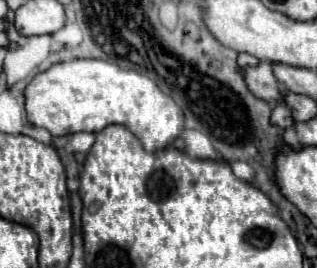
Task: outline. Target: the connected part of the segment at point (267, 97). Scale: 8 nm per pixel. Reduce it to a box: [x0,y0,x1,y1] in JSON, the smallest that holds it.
[242,61,282,103]

